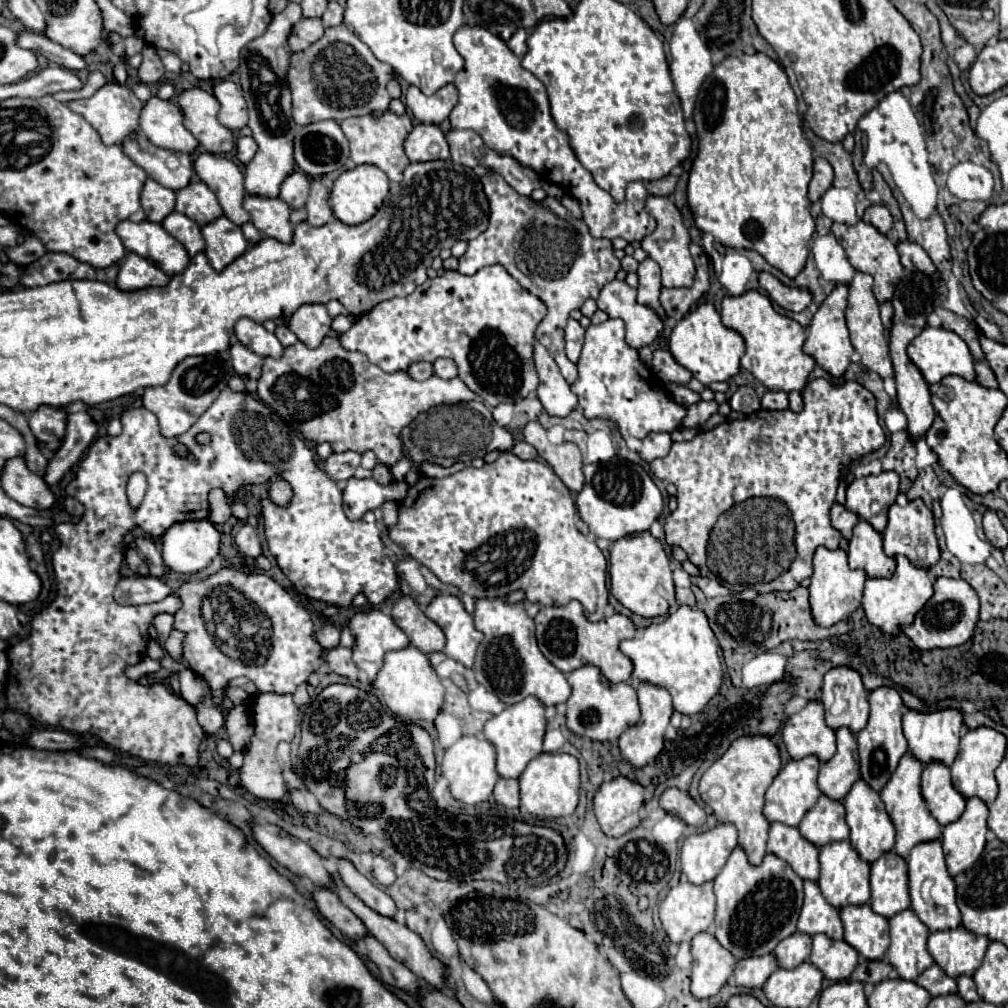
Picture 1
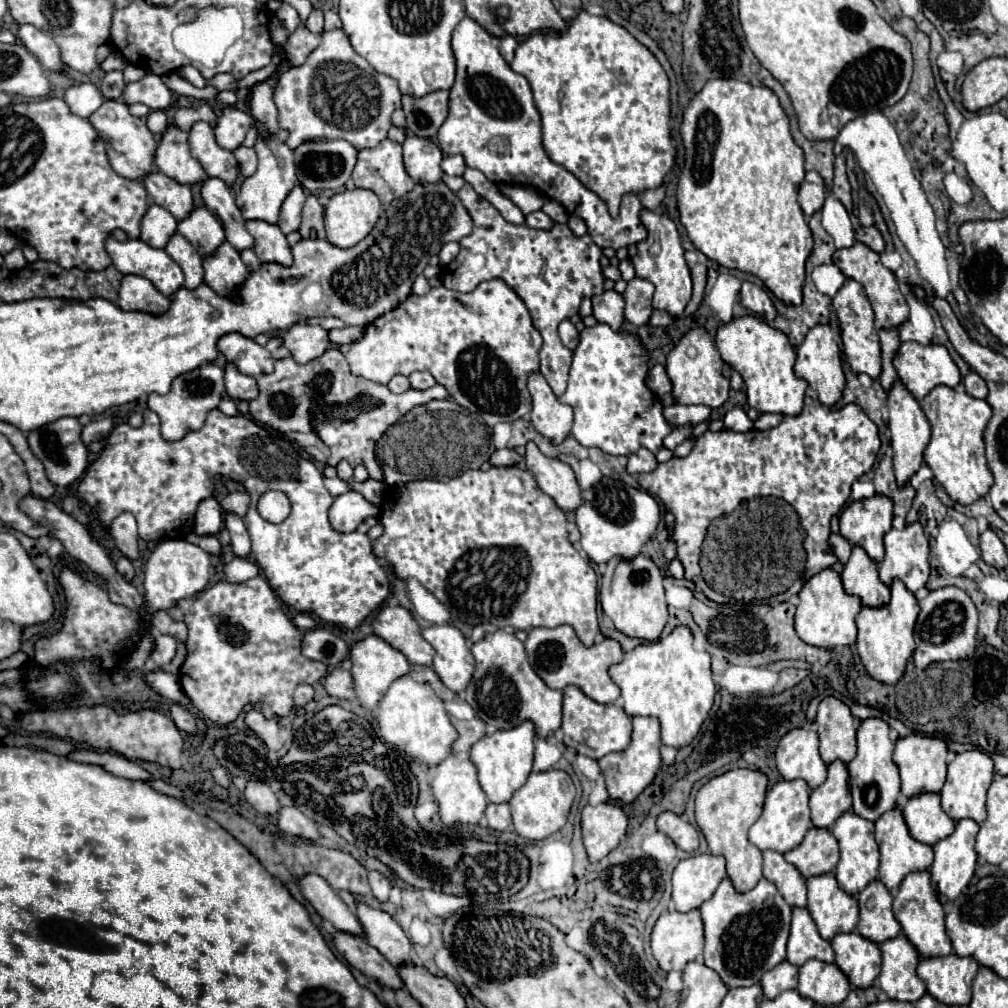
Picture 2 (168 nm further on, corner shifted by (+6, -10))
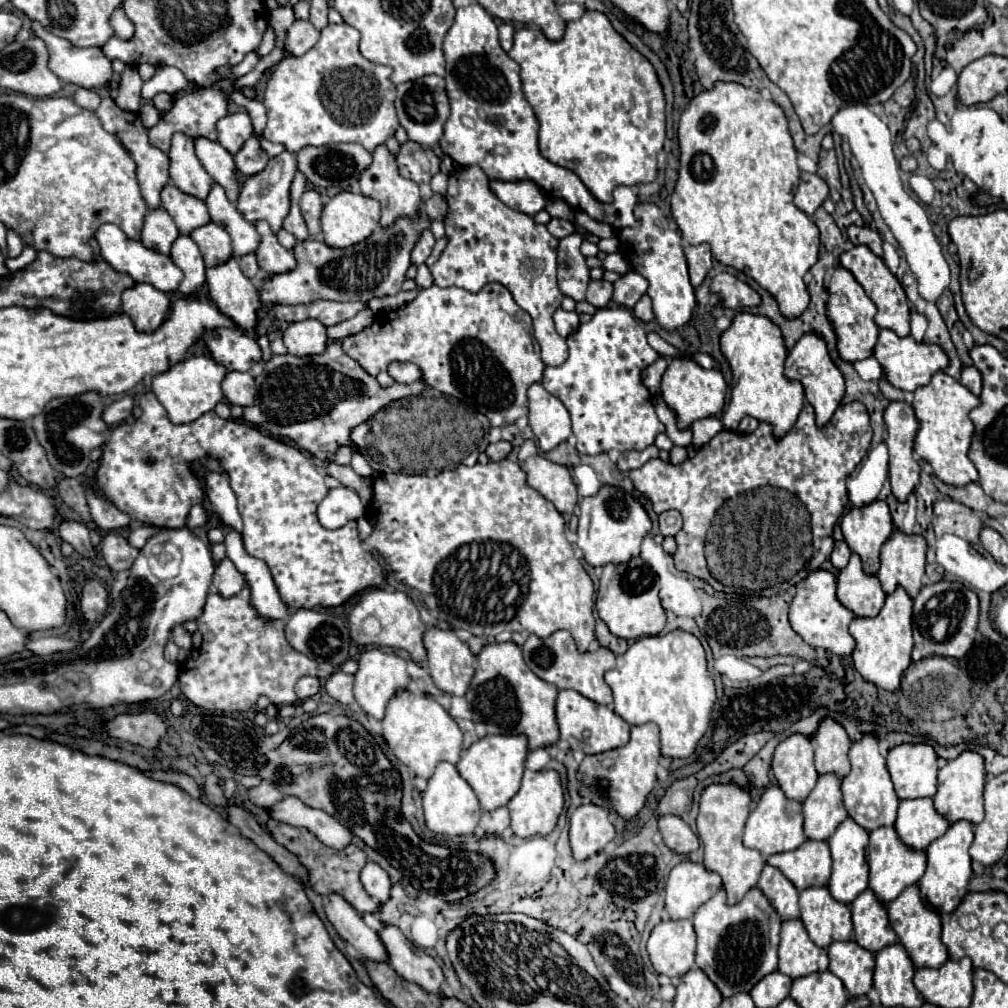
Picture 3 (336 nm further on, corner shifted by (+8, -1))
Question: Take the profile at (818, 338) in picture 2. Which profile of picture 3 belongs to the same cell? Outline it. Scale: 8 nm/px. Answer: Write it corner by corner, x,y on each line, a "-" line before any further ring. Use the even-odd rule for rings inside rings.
803,335
795,343
795,347
789,351
787,361
785,361
785,377
799,381
803,385
805,399
815,409
817,427
827,425
829,419
833,417
835,409
841,405
841,399
845,395
845,381
843,381
841,371
831,361
827,347
825,347
825,341
819,335

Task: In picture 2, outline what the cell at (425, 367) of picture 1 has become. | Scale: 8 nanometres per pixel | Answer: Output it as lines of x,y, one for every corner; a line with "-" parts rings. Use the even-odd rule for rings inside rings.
399,374
399,376
395,376
387,386
389,386
389,390
391,390
391,392
407,392
407,390
411,388
409,378
407,378
407,376
401,376
401,374

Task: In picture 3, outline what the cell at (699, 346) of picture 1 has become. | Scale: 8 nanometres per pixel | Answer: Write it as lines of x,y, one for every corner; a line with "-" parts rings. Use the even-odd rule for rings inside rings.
681,357
669,363
661,381
661,397
667,403
667,407
675,411
679,429
689,429
697,419
713,417
721,413
725,405
725,391
727,391
727,383
717,369
707,371
707,369
701,369
697,363

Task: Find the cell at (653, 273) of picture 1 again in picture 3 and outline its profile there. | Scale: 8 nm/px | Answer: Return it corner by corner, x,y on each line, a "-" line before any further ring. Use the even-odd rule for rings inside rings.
629,271
629,273
621,275
613,283
613,287
615,287
613,301
627,309
633,309
635,303
641,299
641,295
645,295
645,291
647,291
647,283
645,283
645,279
641,279
641,275
637,275
637,271

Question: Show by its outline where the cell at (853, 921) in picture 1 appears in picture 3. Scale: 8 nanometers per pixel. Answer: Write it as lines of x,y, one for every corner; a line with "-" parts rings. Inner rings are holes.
855,941
831,943
827,953
829,971
843,981
849,997
867,995
867,991
873,987
875,955
859,947

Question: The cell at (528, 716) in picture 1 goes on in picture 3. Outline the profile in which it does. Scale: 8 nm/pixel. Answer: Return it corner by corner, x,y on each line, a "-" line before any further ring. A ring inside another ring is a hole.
487,735
461,753
457,771
475,791
481,809
493,811
505,807
509,799
519,791
523,769
525,769
525,757
527,757
525,735

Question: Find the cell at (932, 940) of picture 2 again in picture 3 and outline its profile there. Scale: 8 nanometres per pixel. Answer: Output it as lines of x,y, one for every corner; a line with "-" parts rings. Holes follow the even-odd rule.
917,885
907,887
895,901
891,901
887,907
887,915
889,915
889,923
891,923
893,931
897,933
899,943
905,947
907,955
911,957
911,961
917,969
923,969
923,967
937,969
937,967
941,967
941,963
945,963
949,959
947,949
941,941
941,919
935,911
929,911
923,905

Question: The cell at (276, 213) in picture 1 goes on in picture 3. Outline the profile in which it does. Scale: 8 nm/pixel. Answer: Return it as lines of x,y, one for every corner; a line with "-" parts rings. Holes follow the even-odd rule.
259,221
257,225
261,239
261,245
257,247
255,255
259,261
259,267
267,273
267,275
277,275
277,273
287,273
295,267
295,257
291,251
287,251
285,247
279,245
277,235
273,235
271,227
265,221

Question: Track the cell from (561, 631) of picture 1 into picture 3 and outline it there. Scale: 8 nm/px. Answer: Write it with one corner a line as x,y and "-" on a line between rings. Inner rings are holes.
557,631
547,639
539,639
537,635
529,635
523,645
523,659
525,659
527,667
539,679
553,683
557,689
573,689
599,705
605,705
605,707
613,705
613,695
611,695
607,683
603,681
603,675
609,669
613,669
617,663
617,657
609,649
599,647
595,653
579,653
573,637
569,633

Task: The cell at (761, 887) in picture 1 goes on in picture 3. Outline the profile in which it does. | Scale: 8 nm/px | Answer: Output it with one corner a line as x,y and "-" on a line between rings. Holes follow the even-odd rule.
721,889
709,903
697,909
693,917
697,933
695,963
725,999
735,993
749,993
765,975
777,969
777,947
769,939
773,923
779,927
777,913
759,889
751,889
737,905
727,905
725,891

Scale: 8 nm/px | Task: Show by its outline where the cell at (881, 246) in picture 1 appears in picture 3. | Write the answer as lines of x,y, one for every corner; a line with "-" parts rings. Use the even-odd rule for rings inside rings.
853,247
851,251
845,251
841,255
841,265
853,273
853,277
861,283
861,287
865,289
865,293
871,297
871,301
877,307
877,315
875,315
875,323
881,329
891,329
895,331
899,337
907,337
911,327
909,327
909,301
905,297
905,291
901,287
901,283
895,279
895,275
887,269
887,265
883,263
881,257
873,255
869,251
869,247

